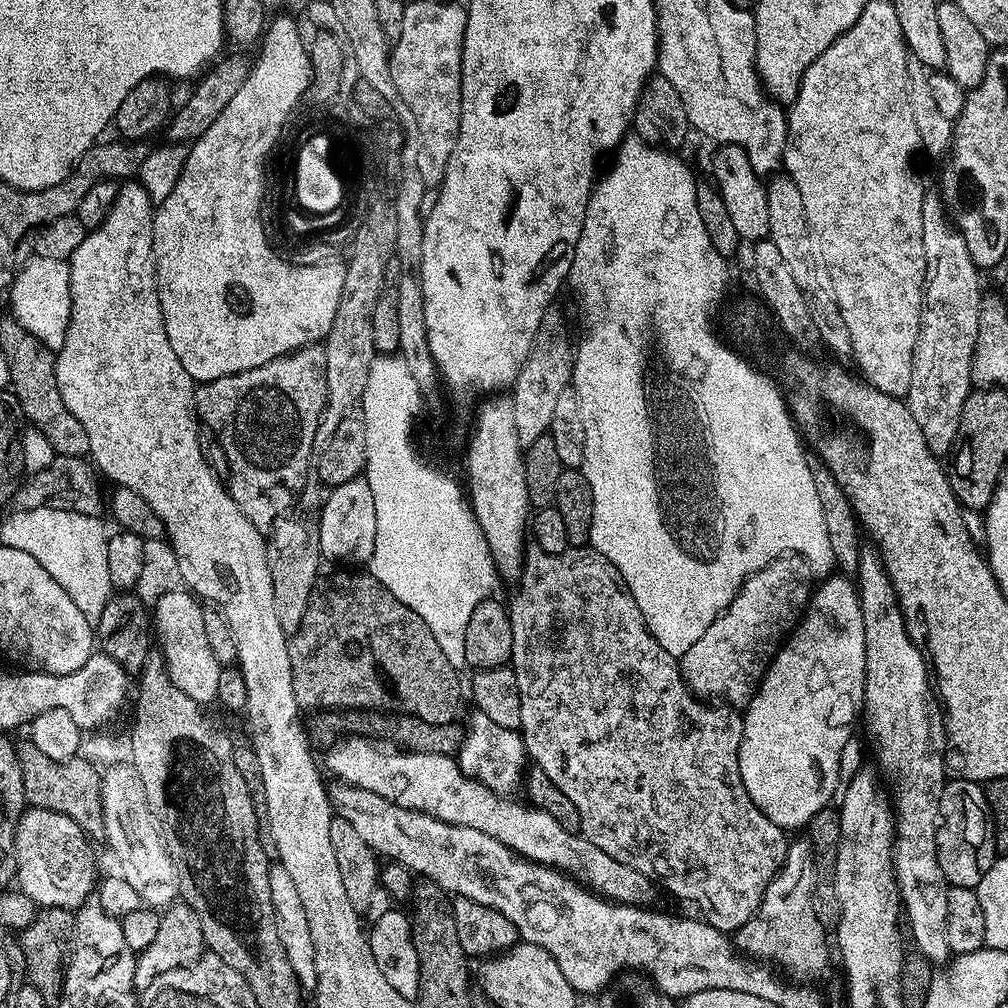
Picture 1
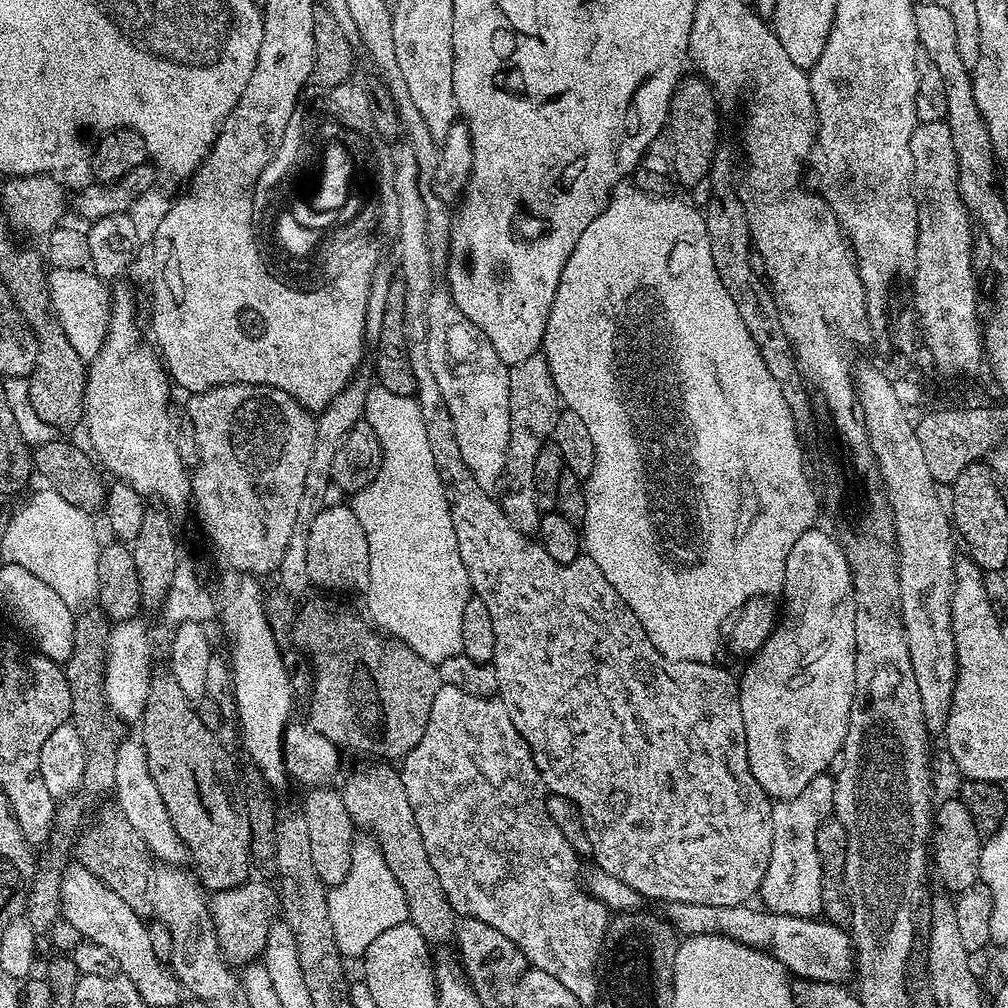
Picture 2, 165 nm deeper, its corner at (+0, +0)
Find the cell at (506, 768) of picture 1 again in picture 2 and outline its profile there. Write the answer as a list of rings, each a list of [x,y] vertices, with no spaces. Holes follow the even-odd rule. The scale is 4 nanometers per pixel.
[[[442,684],[438,694],[435,695],[434,704],[430,711],[430,720],[426,725],[426,732],[422,736],[422,740],[402,759],[402,765],[399,769],[400,781],[406,790],[406,798],[410,798],[410,810],[414,810],[414,822],[418,822],[418,830],[422,834],[422,842],[426,842],[426,854],[430,858],[430,866],[434,866],[434,874],[438,874],[438,882],[442,882],[442,890],[446,890],[446,898],[450,902],[450,906],[456,911],[457,917],[460,918],[478,918],[478,922],[486,922],[486,926],[494,926],[494,930],[502,930],[502,934],[506,934],[506,938],[510,938],[510,942],[514,942],[514,946],[518,946],[518,950],[522,950],[525,961],[531,967],[538,970],[546,970],[546,974],[558,978],[558,982],[562,982],[562,986],[566,986],[566,990],[570,990],[570,994],[574,994],[574,998],[578,998],[578,1002],[582,1002],[585,1006],[595,1005],[600,995],[600,978],[598,975],[598,965],[602,960],[602,949],[604,947],[604,937],[608,934],[608,925],[610,923],[610,910],[598,898],[594,898],[592,893],[582,887],[582,872],[580,876],[580,864],[578,861],[578,853],[572,849],[570,842],[566,842],[566,838],[562,838],[562,830],[558,830],[558,826],[554,826],[554,818],[550,818],[548,813],[548,797],[549,793],[544,786],[544,779],[538,770],[538,766],[532,757],[530,746],[522,738],[522,734],[518,734],[518,730],[514,726],[514,722],[510,722],[510,714],[506,710],[504,701],[491,696],[475,696],[474,694],[466,694],[463,690],[458,690],[458,686],[450,686]]]

